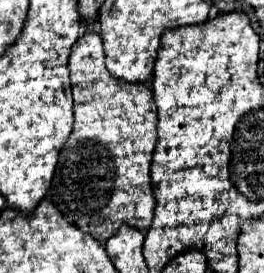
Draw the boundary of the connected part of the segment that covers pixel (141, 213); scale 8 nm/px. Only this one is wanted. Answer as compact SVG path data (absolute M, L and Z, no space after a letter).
M93 30L85 32L85 36L73 44L69 72L75 100L75 126L59 154L59 164L49 196L69 222L73 220L79 230L91 234L101 246L105 246L105 242L121 226L133 226L137 230L147 230L151 226L155 198L151 190L149 164L157 144L157 106L153 92L145 84L119 82L107 72L103 42L101 36Z

